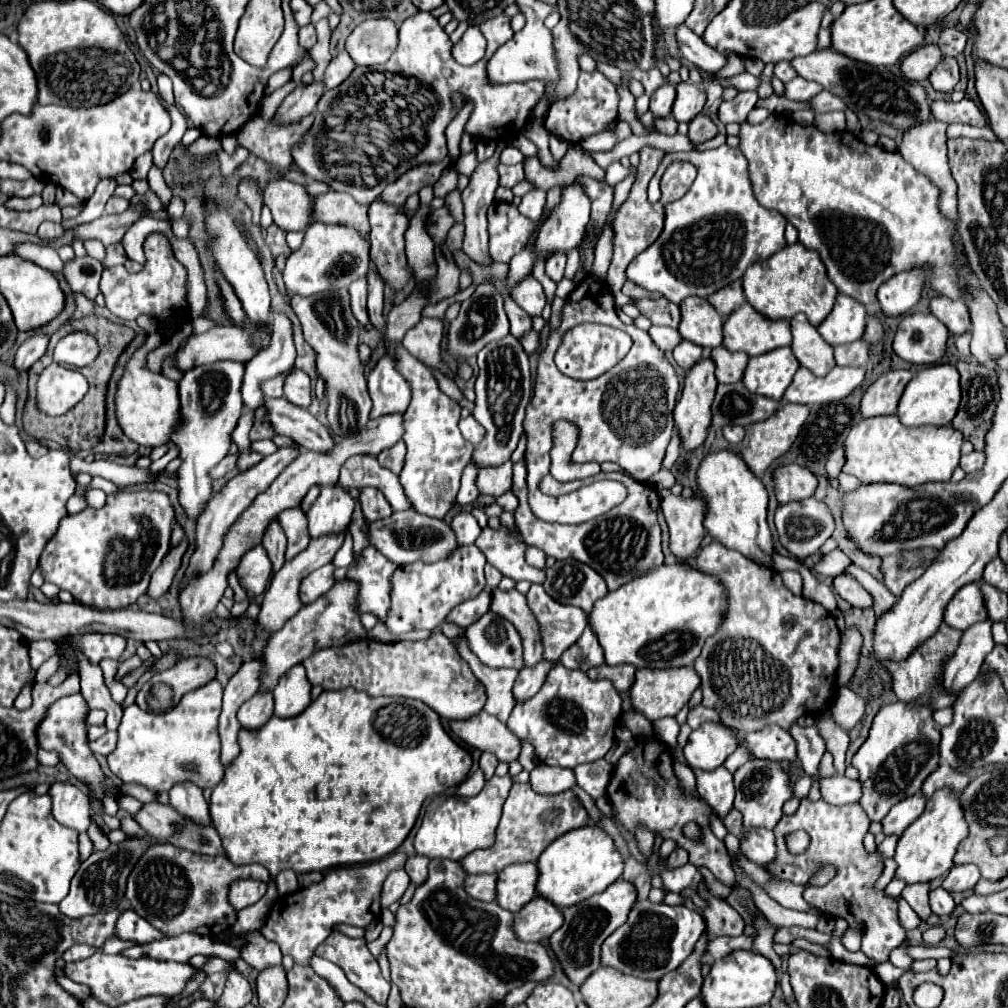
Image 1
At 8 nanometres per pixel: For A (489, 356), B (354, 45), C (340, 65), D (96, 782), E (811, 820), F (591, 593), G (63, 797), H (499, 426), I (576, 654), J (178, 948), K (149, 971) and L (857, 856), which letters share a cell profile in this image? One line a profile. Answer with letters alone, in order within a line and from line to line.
A H
B
C
D
E L
F
G
I
J
K

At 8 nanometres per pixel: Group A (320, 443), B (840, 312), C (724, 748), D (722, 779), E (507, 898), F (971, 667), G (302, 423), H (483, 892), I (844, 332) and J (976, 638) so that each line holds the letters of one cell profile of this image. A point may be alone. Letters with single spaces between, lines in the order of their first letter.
A G
B I
C
D
E
F J
H

